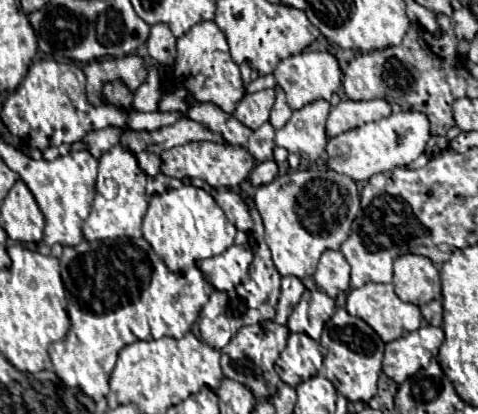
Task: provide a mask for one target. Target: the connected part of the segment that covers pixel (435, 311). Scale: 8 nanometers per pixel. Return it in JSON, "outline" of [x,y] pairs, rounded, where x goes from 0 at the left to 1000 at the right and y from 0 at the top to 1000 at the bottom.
{"outline":[[[897,727],[881,742],[881,756],[885,766],[893,771],[893,780],[902,785],[923,785],[923,771],[927,771],[927,742],[923,742],[923,727]]]}

